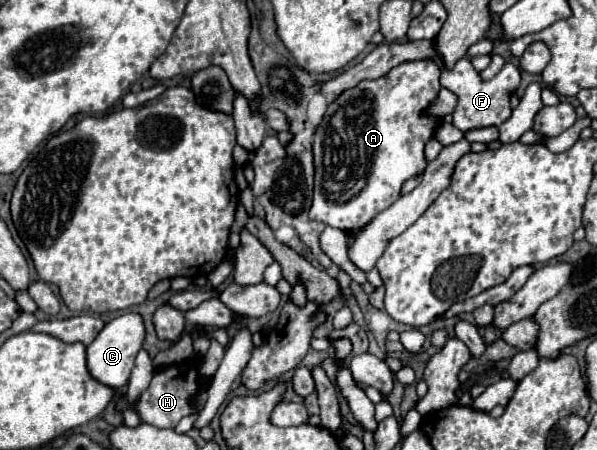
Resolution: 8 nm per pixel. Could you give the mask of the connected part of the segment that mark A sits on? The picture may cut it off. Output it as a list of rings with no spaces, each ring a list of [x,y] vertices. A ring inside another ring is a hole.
[[[414,60],[396,66],[382,78],[358,82],[354,90],[344,90],[334,102],[330,102],[324,120],[314,134],[316,184],[310,208],[312,220],[340,228],[344,232],[360,228],[400,198],[400,186],[406,180],[424,174],[428,164],[424,158],[424,146],[430,138],[434,138],[434,132],[440,124],[440,120],[430,118],[426,110],[430,102],[438,98],[440,88],[440,66],[434,60]]]

